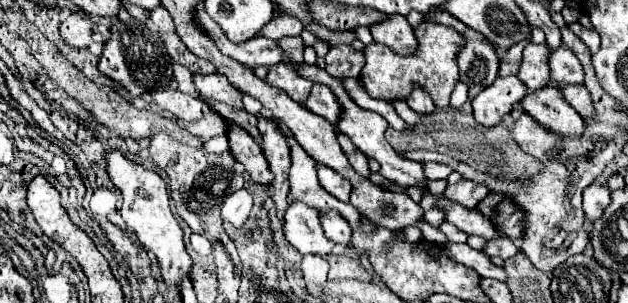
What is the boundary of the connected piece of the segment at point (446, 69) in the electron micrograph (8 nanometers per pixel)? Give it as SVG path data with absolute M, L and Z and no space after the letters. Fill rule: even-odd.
M424 23L418 29L422 29L422 37L418 37L420 45L418 45L416 53L410 57L398 57L392 49L388 49L386 45L380 45L380 43L368 45L364 49L366 67L362 69L360 81L366 87L366 91L370 93L370 97L384 99L384 101L406 99L412 91L412 85L420 83L432 95L436 105L440 105L440 99L442 99L442 107L448 107L450 95L452 95L456 83L460 81L456 55L466 45L466 39L462 39L456 29L440 25L440 23Z

